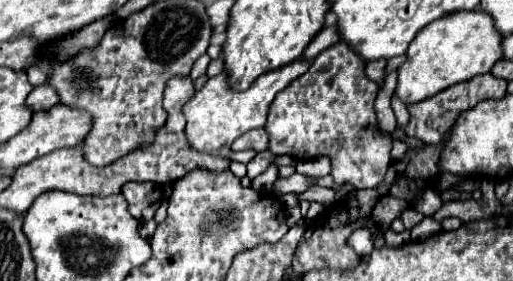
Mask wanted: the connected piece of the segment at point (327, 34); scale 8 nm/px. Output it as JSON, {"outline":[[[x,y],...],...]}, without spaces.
{"outline":[[[335,26],[323,28],[323,30],[311,40],[311,44],[309,44],[307,50],[303,52],[301,60],[313,60],[319,52],[323,52],[325,48],[329,48],[329,46],[335,44],[335,42],[339,42],[339,38],[337,38],[337,28],[335,28]]]}

